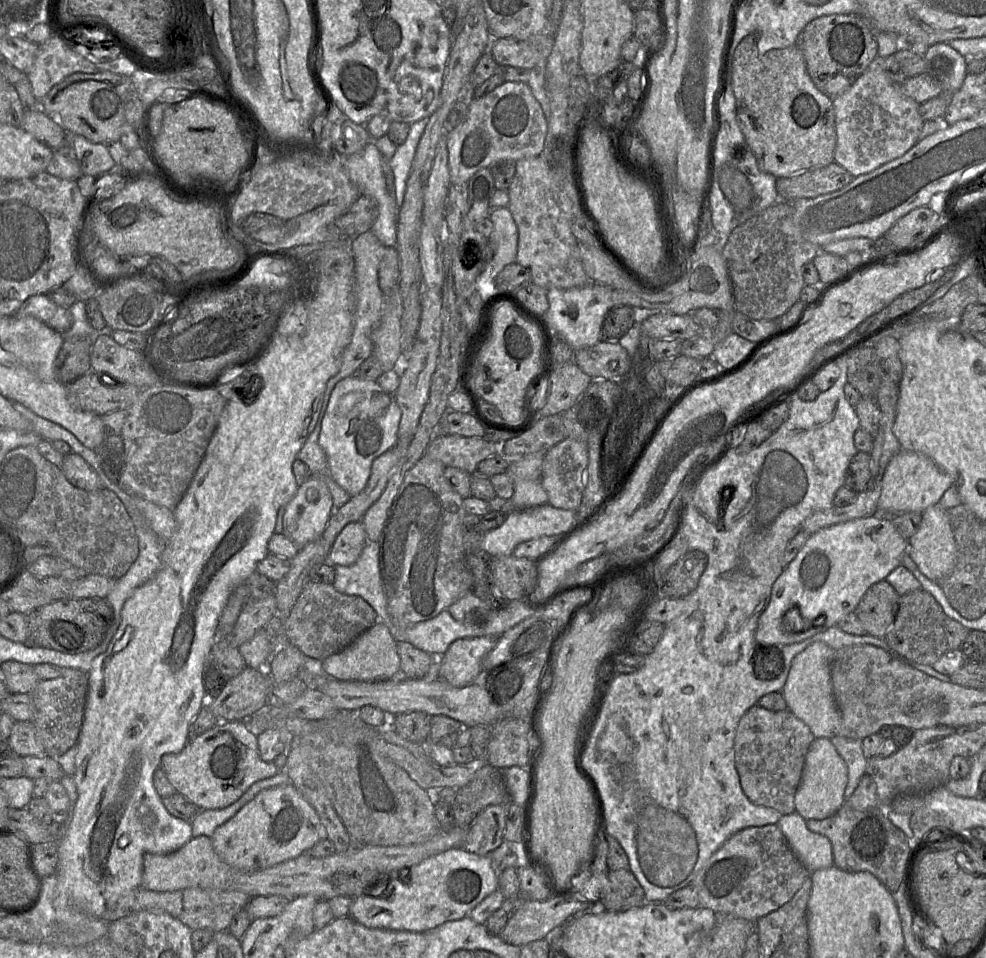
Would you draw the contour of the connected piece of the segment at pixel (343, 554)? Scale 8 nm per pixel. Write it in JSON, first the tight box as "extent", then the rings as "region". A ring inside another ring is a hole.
{"extent":[325,520,368,566],"region":[[[362,520],[347,524],[337,536],[325,560],[330,566],[349,566],[356,562],[368,542]]]}

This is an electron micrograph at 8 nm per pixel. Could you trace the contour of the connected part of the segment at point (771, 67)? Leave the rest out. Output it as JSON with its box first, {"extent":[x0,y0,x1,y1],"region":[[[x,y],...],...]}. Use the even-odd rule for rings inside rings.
{"extent":[730,32,837,179],"region":[[[757,32],[745,36],[733,52],[730,78],[736,99],[737,118],[746,142],[759,167],[778,179],[835,162],[837,135],[833,98],[822,92],[812,81],[799,47],[770,47],[770,42],[768,37]]]}

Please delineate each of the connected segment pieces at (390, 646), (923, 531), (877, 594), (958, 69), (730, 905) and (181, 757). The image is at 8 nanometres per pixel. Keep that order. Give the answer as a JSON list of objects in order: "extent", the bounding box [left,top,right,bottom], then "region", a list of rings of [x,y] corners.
[{"extent":[322,622,401,682],"region":[[[376,622],[349,646],[322,661],[328,676],[340,681],[375,682],[392,679],[401,674],[397,641],[386,625]]]},{"extent":[908,503,957,582],"region":[[[939,503],[922,512],[921,524],[908,541],[908,553],[919,570],[930,580],[941,582],[953,571],[956,565],[957,550],[948,514]]]},{"extent":[854,579,900,636],"region":[[[886,579],[876,582],[866,591],[854,613],[867,634],[885,636],[895,621],[899,598],[900,595]]]},{"extent":[923,42,968,96],"region":[[[939,42],[923,49],[925,73],[942,87],[942,94],[950,96],[958,91],[968,74],[967,58],[947,42]]]},{"extent":[691,824,810,921],"region":[[[768,824],[748,827],[731,836],[691,883],[697,888],[699,907],[757,921],[790,901],[810,875],[778,825]]]},{"extent":[160,722,278,810],"region":[[[221,722],[202,735],[188,741],[177,754],[165,754],[160,767],[176,792],[183,795],[204,810],[222,809],[238,800],[255,782],[273,777],[278,768],[274,762],[265,762],[260,758],[257,735],[243,722]]]}]

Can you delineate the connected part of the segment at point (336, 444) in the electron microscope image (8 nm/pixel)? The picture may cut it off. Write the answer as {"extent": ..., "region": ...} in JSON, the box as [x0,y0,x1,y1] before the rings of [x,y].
{"extent":[319,375,401,497],"region":[[[352,375],[335,385],[322,419],[319,444],[327,456],[330,475],[350,497],[367,485],[373,461],[398,442],[400,419],[401,410],[394,395],[385,392],[376,381]]]}

